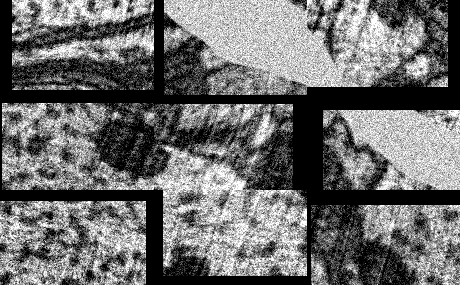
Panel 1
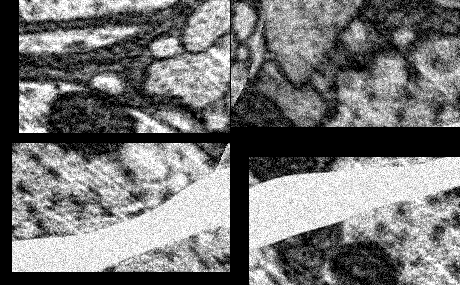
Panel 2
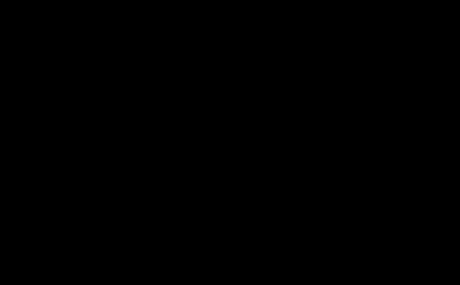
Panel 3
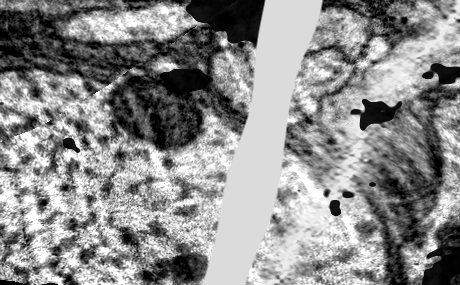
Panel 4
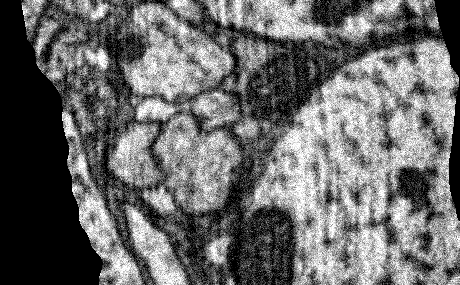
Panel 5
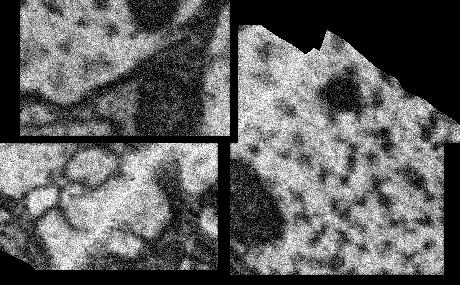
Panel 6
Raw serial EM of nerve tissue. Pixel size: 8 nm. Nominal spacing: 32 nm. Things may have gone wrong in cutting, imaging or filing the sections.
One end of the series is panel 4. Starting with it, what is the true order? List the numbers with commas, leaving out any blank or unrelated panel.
4, 5, 6, 1, 2

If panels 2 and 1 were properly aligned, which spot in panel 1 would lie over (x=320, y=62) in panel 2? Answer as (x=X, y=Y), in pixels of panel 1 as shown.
(x=378, y=80)

